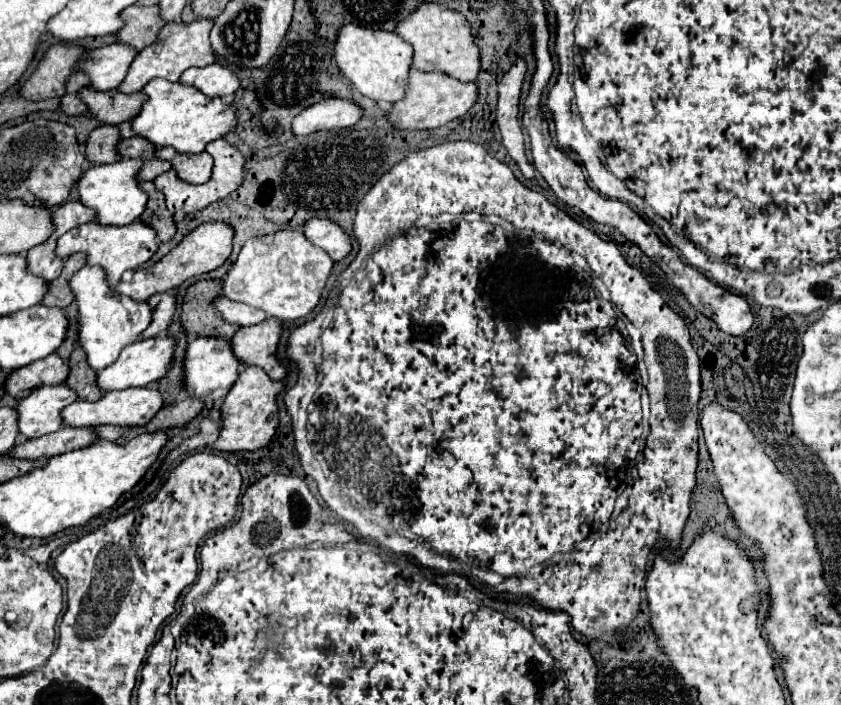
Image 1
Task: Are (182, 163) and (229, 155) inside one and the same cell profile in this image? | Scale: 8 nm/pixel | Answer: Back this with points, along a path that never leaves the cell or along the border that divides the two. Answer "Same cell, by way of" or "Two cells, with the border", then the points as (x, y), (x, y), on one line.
Two cells, with the border (171, 169), (176, 171), (177, 177), (180, 180), (188, 184), (204, 184), (204, 182), (211, 178), (214, 165), (214, 159), (205, 151)

